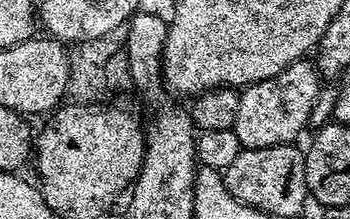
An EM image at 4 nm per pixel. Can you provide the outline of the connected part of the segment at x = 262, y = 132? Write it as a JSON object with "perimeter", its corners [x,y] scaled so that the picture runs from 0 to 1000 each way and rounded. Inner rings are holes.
{"perimeter":[[[877,274],[829,288],[794,342],[757,370],[729,370],[683,411],[671,598],[689,667],[703,680],[777,671],[843,648],[857,603],[871,603],[880,530],[897,489],[909,411],[909,338]]]}

